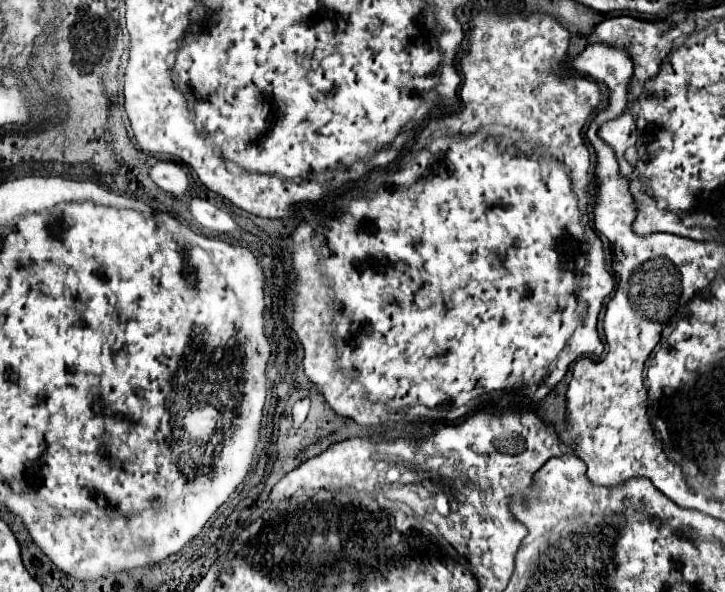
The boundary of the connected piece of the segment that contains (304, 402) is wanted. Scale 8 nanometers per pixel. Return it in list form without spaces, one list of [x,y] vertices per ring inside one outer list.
[[[302,398],[302,400],[298,400],[298,402],[294,404],[294,408],[292,408],[294,426],[300,426],[300,424],[306,420],[308,410],[310,410],[310,398]]]

